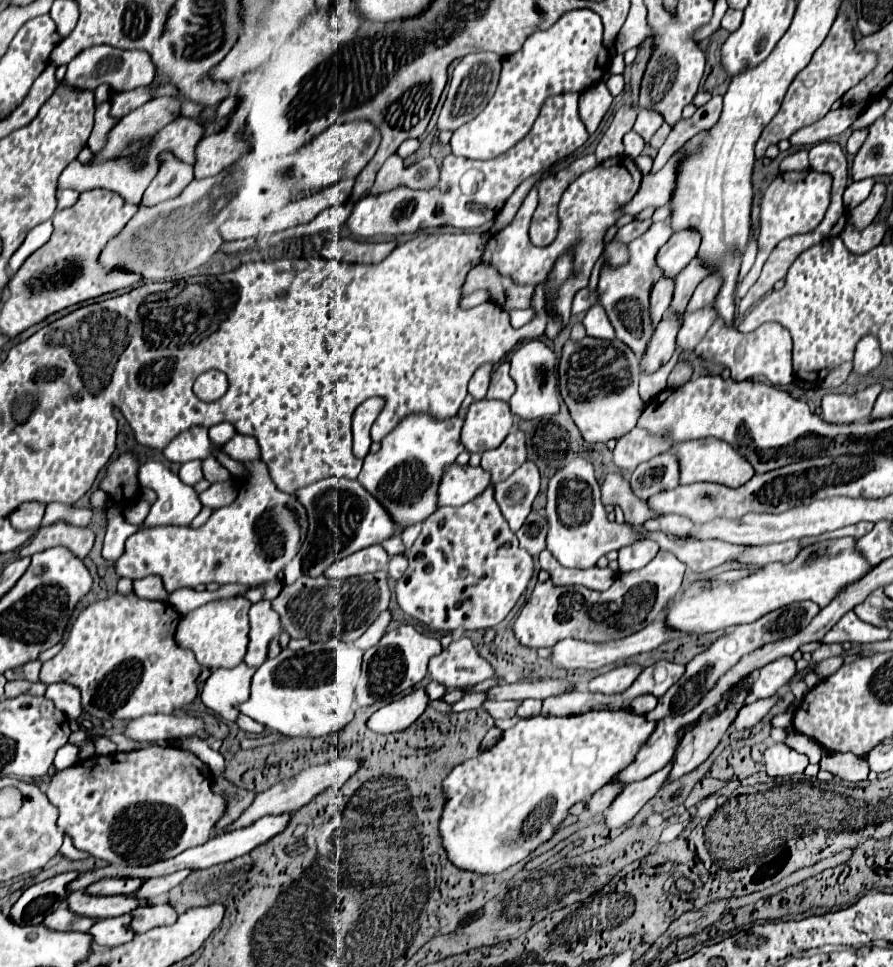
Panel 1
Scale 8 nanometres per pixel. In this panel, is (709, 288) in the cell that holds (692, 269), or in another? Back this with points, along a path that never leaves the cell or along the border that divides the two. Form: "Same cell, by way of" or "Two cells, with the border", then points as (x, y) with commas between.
Two cells, with the border (686, 311), (686, 307), (696, 287), (705, 278), (711, 276), (713, 272)

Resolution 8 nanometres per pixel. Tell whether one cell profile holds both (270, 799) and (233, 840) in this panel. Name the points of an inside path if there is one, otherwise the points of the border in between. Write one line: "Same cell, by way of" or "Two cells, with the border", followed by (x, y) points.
Two cells, with the border (226, 831), (236, 830), (239, 828), (250, 826), (253, 822), (256, 822), (259, 818), (262, 818), (263, 816), (286, 814), (289, 812), (292, 813)

